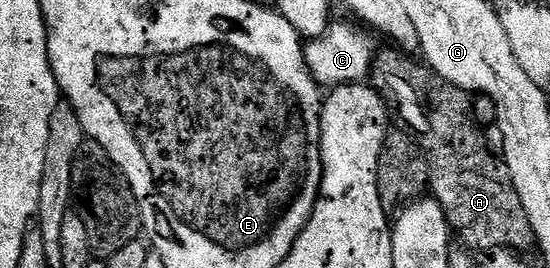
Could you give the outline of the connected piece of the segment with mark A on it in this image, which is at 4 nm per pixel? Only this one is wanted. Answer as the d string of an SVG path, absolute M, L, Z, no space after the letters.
M381 48L370 74L371 84L377 93L384 98L389 110L404 120L403 128L414 138L428 164L428 183L431 196L442 207L448 220L449 230L461 237L463 244L472 251L490 249L511 249L528 251L532 249L534 238L530 219L526 219L526 207L522 207L522 199L518 199L518 191L514 191L514 183L510 179L508 169L499 156L488 150L488 141L484 138L485 130L477 125L472 117L470 94L459 89L454 83L442 79L433 69L418 66L412 62L411 56L405 55L399 48Z

